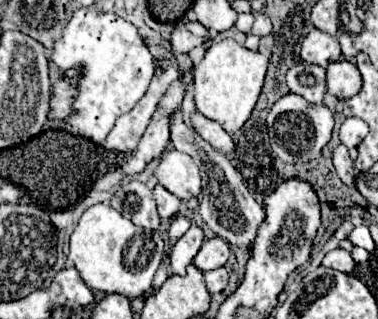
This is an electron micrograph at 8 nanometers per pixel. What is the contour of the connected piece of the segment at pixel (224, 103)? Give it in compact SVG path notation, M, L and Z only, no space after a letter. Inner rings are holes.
M221 40L207 48L205 58L193 70L195 106L197 110L219 122L227 134L235 134L249 120L255 102L263 88L263 78L267 72L269 58L261 52L251 52L235 40Z

